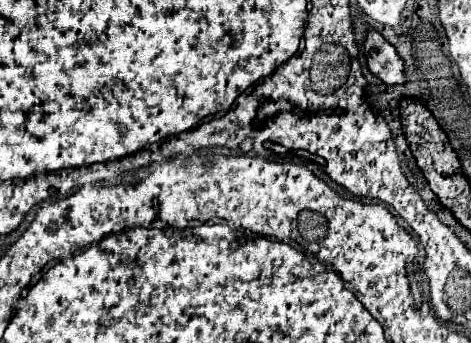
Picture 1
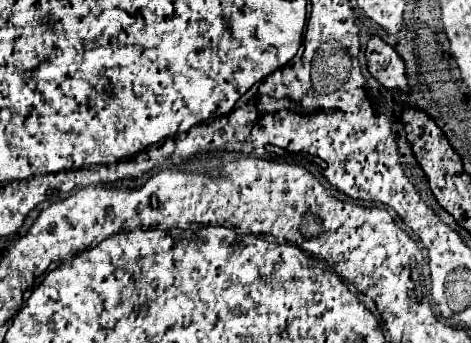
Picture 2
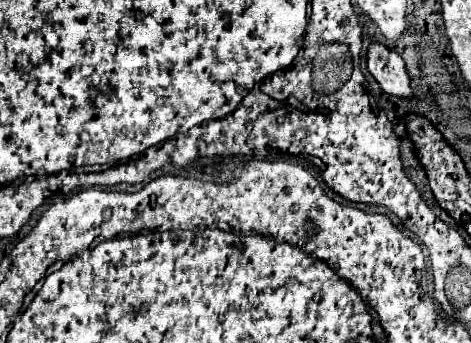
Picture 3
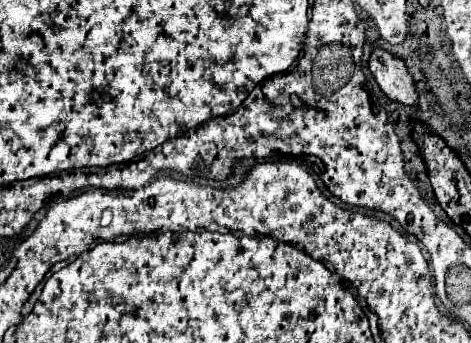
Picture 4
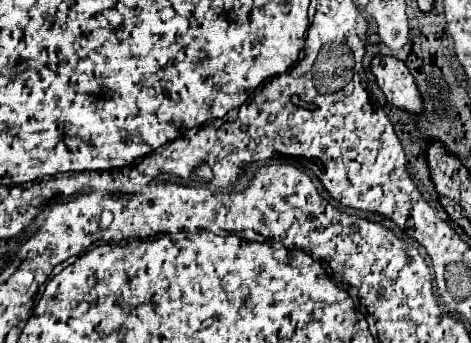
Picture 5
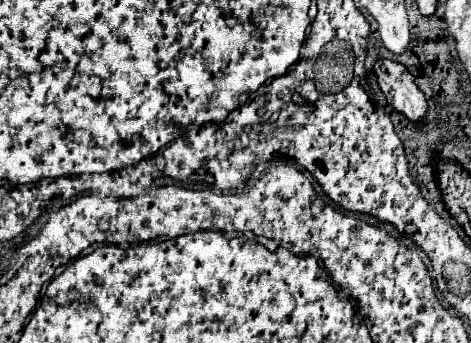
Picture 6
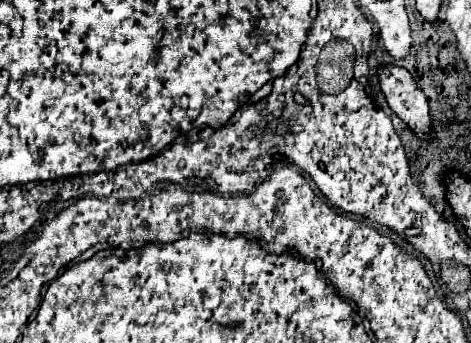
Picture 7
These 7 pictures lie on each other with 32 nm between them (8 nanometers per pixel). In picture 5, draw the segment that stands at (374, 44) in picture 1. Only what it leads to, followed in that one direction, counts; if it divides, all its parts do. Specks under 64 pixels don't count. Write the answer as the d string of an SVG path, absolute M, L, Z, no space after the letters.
M378 54L372 60L372 72L374 72L378 86L382 88L386 100L392 106L396 106L412 116L418 116L424 112L422 94L416 88L416 82L404 62Z

